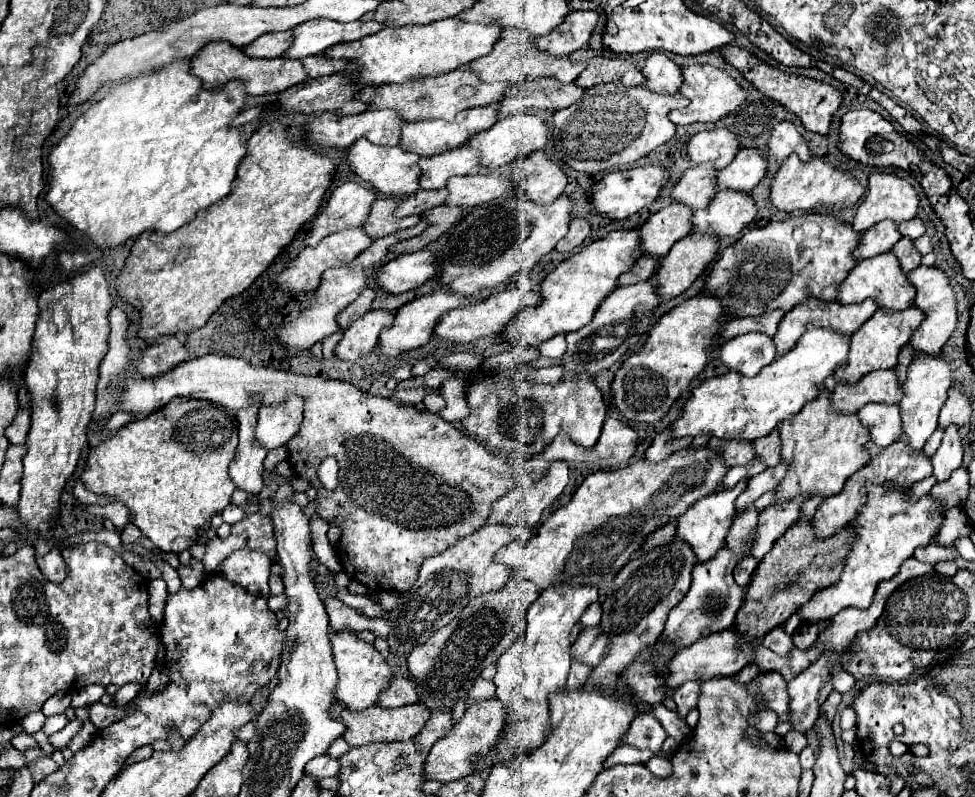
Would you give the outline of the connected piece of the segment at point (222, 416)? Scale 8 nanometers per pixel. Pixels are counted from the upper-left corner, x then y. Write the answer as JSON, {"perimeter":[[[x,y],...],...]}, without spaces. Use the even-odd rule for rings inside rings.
{"perimeter":[[[173,399],[171,403],[167,403],[163,409],[143,417],[143,419],[137,419],[137,421],[131,421],[127,425],[123,425],[113,437],[109,437],[107,441],[103,441],[99,447],[95,447],[91,453],[89,453],[89,459],[87,459],[87,465],[85,465],[85,471],[81,475],[83,483],[85,483],[85,489],[95,493],[95,495],[107,495],[107,497],[115,497],[119,503],[123,503],[129,513],[131,513],[131,523],[137,525],[141,529],[141,533],[145,537],[149,537],[159,549],[163,551],[175,551],[175,553],[181,553],[189,547],[195,545],[197,541],[197,531],[199,529],[205,529],[209,527],[209,519],[217,513],[221,513],[229,503],[231,503],[231,493],[237,489],[235,483],[229,479],[229,473],[227,473],[227,467],[231,463],[231,459],[235,457],[235,449],[237,449],[237,419],[235,419],[235,413],[233,411],[227,411],[225,407],[219,407],[219,405],[213,405],[211,401],[199,401],[199,399]]]}

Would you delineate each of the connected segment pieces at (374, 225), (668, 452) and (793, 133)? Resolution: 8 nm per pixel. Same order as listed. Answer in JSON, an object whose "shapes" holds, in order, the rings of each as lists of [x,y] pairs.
{"shapes":[[[[377,197],[375,203],[371,205],[371,213],[363,225],[363,231],[367,231],[371,239],[377,239],[377,237],[385,237],[419,223],[419,217],[403,217],[403,219],[393,217],[395,207],[397,207],[395,199]]],[[[669,427],[659,433],[655,437],[655,441],[651,443],[651,447],[645,451],[645,459],[647,461],[663,461],[663,459],[669,459],[675,451],[681,451],[685,447],[689,447],[693,441],[693,437],[681,437],[681,439],[669,439]]],[[[781,121],[771,131],[771,137],[767,141],[767,155],[775,161],[783,161],[791,153],[797,153],[801,161],[811,159],[809,147],[805,139],[799,135],[799,131],[795,129],[795,125],[791,121]]]]}

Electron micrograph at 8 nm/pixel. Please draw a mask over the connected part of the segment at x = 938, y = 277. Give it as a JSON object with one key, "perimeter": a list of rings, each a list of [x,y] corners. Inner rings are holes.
{"perimeter":[[[919,265],[915,271],[907,273],[907,279],[917,289],[915,307],[921,307],[921,311],[925,313],[923,323],[915,329],[915,333],[911,335],[911,341],[909,341],[909,345],[913,349],[913,359],[917,359],[919,355],[937,355],[937,353],[941,353],[941,347],[947,343],[949,335],[953,333],[953,329],[957,325],[957,299],[955,299],[953,287],[949,285],[947,275],[937,267]]]}

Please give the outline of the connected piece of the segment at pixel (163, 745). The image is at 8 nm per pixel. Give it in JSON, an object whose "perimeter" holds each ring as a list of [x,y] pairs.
{"perimeter":[[[173,731],[171,737],[167,737],[165,741],[155,741],[153,743],[153,751],[161,751],[161,749],[181,749],[185,745],[185,741]]]}

